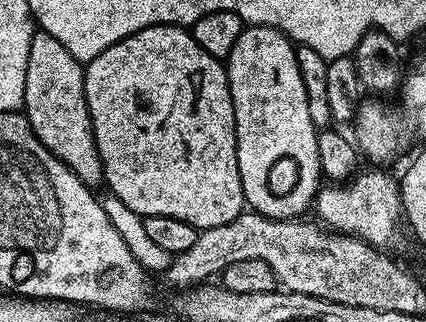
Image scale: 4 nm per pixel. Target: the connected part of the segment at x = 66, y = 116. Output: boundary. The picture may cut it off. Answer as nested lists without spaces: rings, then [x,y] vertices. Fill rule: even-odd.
[[[39,31],[31,39],[29,63],[25,67],[25,95],[22,112],[37,139],[61,163],[68,165],[90,187],[102,186],[103,160],[99,157],[95,132],[85,99],[84,66],[53,35]]]

